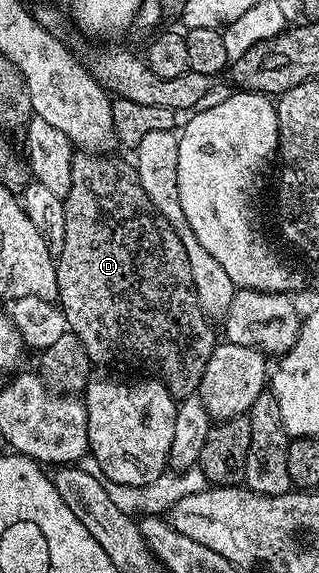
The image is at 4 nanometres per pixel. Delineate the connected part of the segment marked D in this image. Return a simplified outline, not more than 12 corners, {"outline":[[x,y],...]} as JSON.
{"outline":[[76,152],[57,305],[96,367],[198,391],[217,345],[134,165]]}

